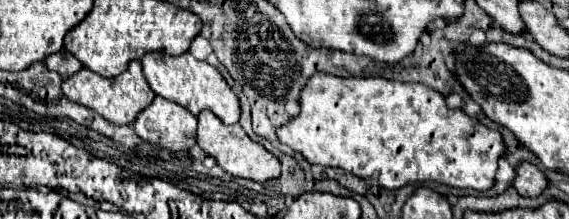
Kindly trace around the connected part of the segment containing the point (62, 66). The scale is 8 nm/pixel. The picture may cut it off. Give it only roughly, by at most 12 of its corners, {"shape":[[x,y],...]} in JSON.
{"shape":[[67,50],[47,56],[49,70],[63,78],[83,68]]}

